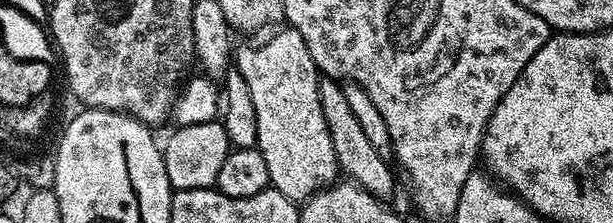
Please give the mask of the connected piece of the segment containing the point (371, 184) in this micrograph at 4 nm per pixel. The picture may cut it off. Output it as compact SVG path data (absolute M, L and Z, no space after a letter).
M332 78L319 79L319 106L323 106L323 118L327 118L327 130L331 130L331 146L335 146L338 169L344 175L346 172L349 175L346 177L352 183L367 190L376 200L392 201L394 169L391 167L390 161L379 158L375 146L371 146L371 141L365 137L365 133L359 126L355 113L350 109L338 81Z

